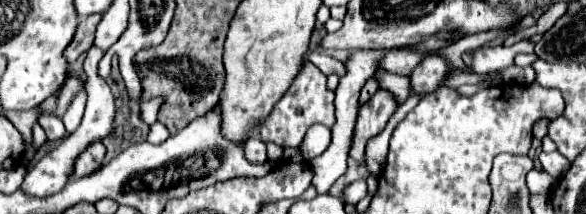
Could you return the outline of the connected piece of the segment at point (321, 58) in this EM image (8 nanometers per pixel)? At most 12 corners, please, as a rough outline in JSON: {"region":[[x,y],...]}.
{"region":[[310,51],[312,61],[324,75],[346,73],[346,65],[322,51]]}

